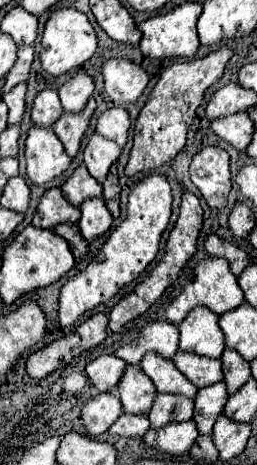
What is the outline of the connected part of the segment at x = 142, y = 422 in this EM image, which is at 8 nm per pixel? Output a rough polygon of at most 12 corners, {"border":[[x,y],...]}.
{"border":[[122,413],[112,435],[142,437],[150,429],[148,417]]}

